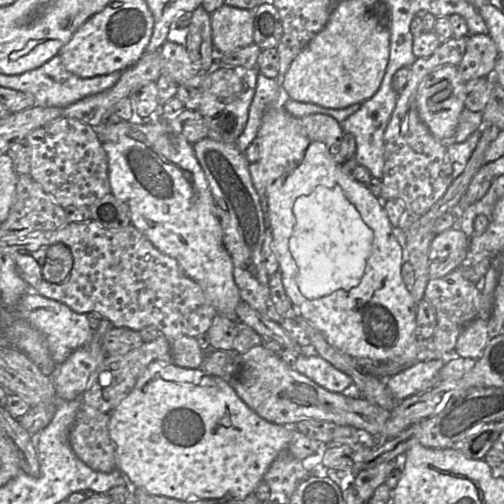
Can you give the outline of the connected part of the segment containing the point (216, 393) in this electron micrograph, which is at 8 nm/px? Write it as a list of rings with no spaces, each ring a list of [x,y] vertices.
[[[150,363],[130,394],[110,412],[108,428],[115,447],[117,469],[129,484],[150,495],[179,501],[226,496],[245,498],[254,493],[280,452],[288,450],[302,461],[320,447],[319,442],[300,433],[294,426],[274,424],[258,416],[222,378],[210,375],[202,368],[182,368],[174,363]]]

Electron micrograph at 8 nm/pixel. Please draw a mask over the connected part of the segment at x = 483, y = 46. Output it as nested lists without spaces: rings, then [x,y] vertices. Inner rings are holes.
[[[489,34],[468,35],[465,53],[458,65],[463,81],[491,76],[498,57],[497,47]]]

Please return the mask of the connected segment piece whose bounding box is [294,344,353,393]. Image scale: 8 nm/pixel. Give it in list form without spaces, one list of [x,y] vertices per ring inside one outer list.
[[[311,344],[302,347],[301,353],[297,356],[294,370],[334,393],[342,393],[353,383],[350,376],[317,355],[314,346]]]

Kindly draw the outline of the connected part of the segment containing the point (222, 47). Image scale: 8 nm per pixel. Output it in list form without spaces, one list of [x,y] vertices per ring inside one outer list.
[[[224,4],[210,18],[212,43],[221,54],[231,53],[254,43],[253,11]]]

